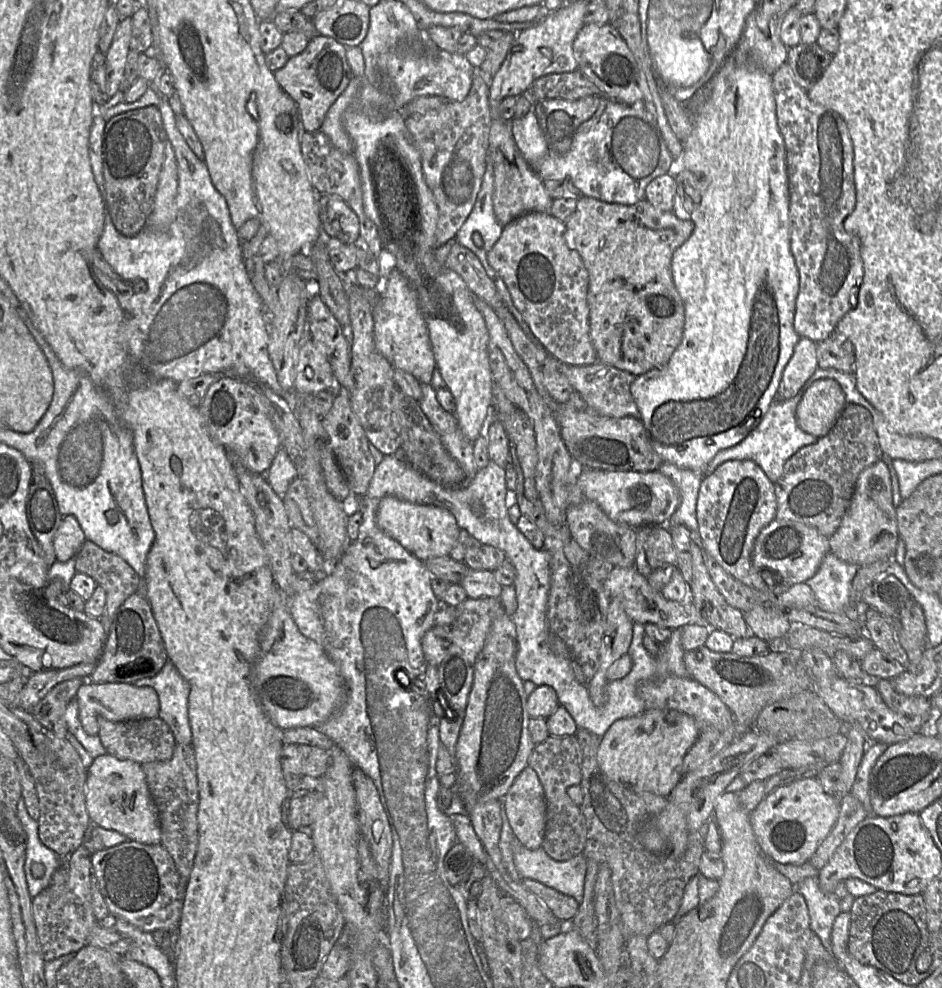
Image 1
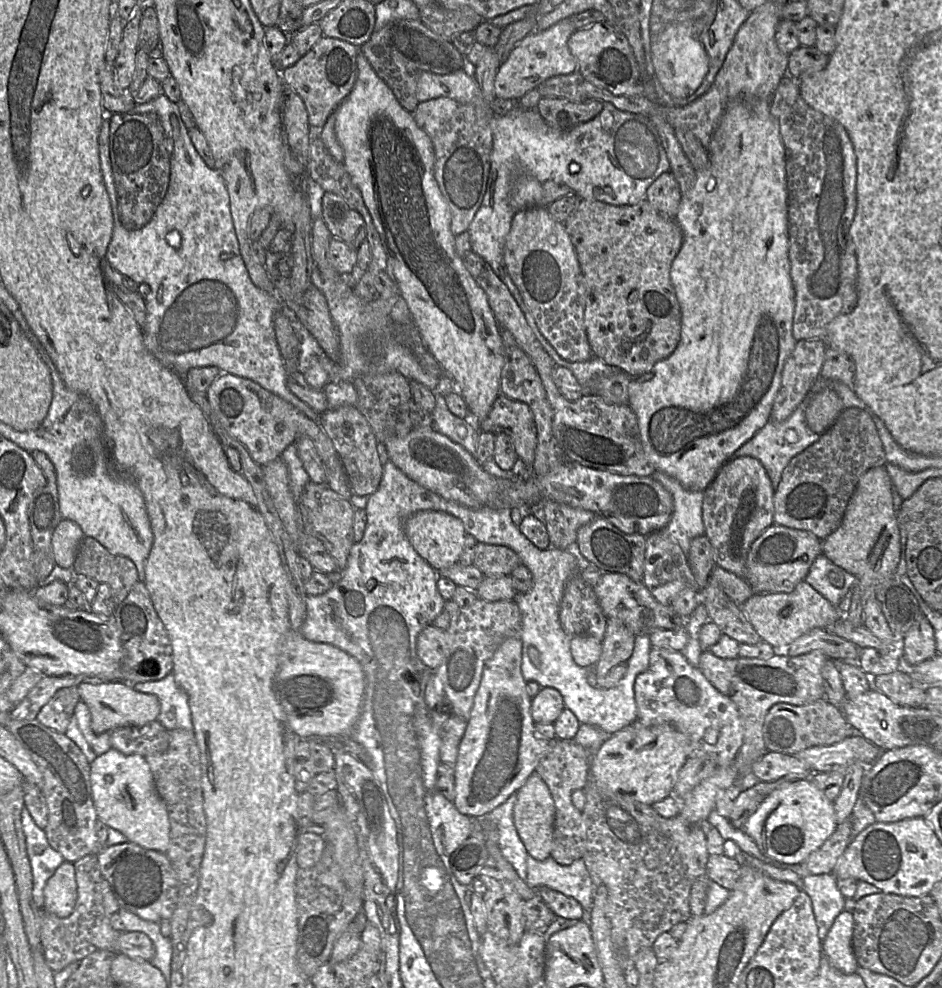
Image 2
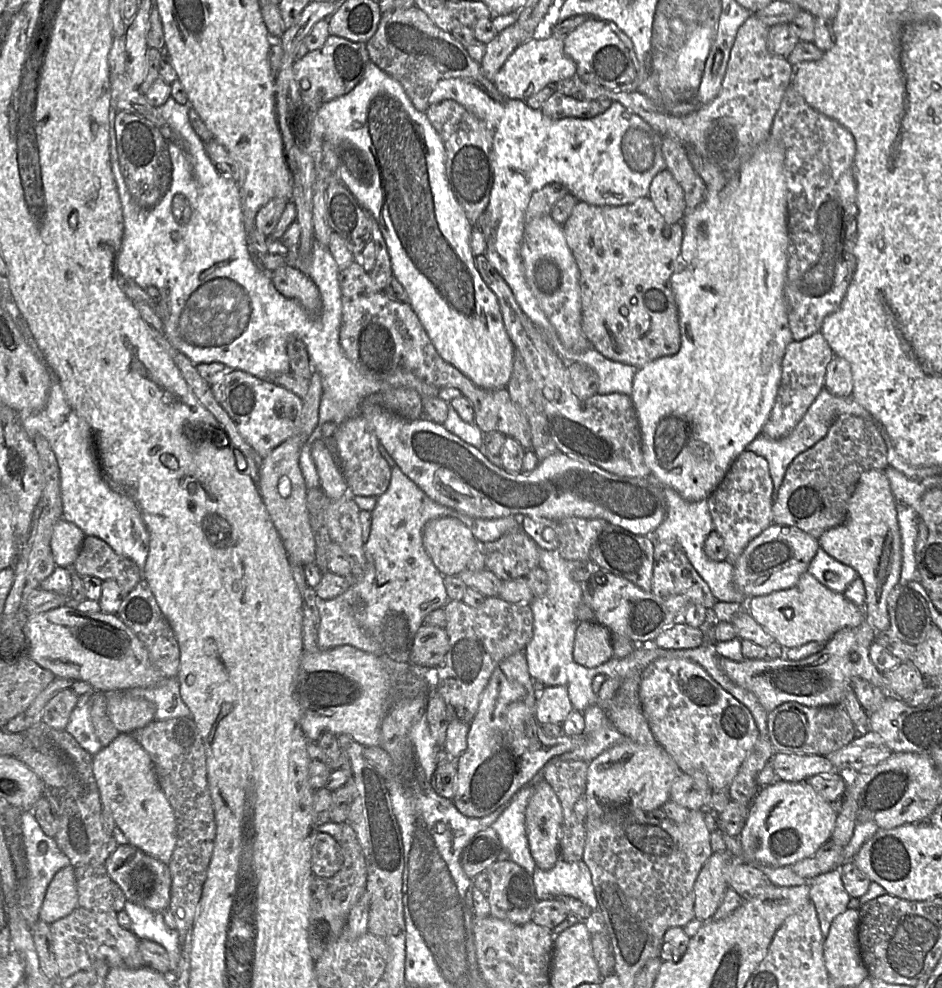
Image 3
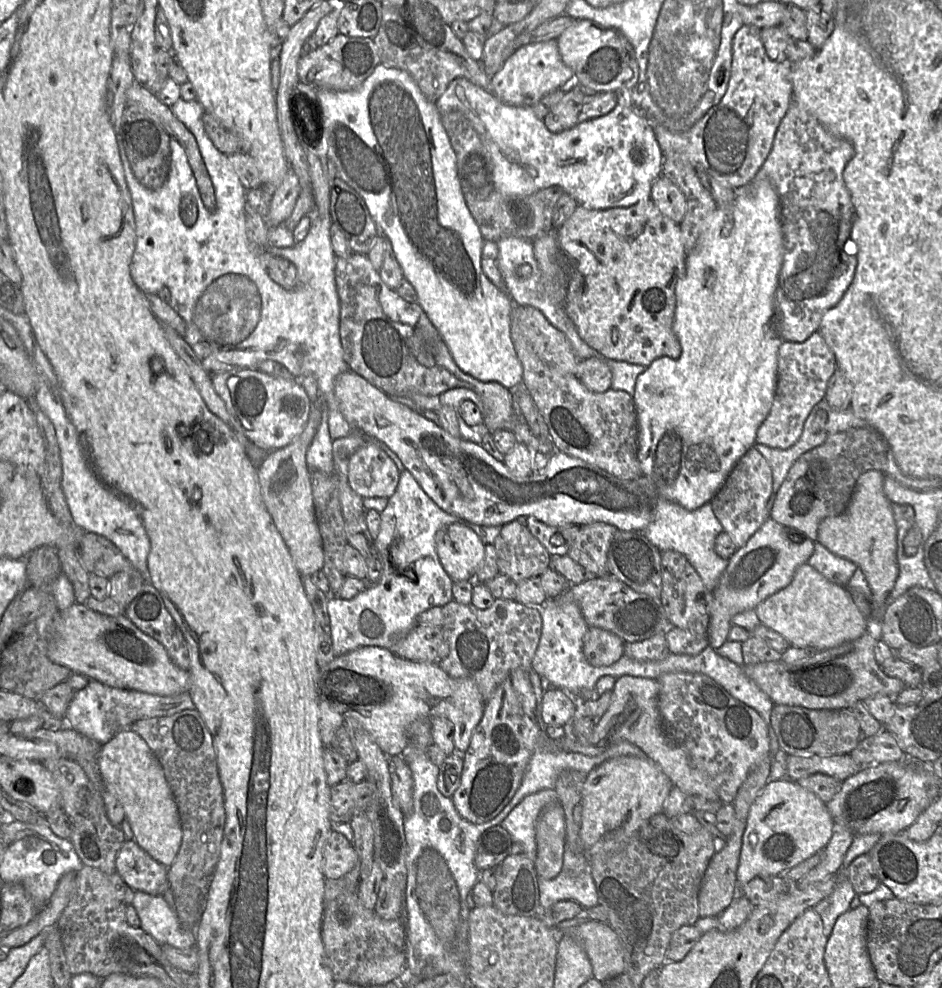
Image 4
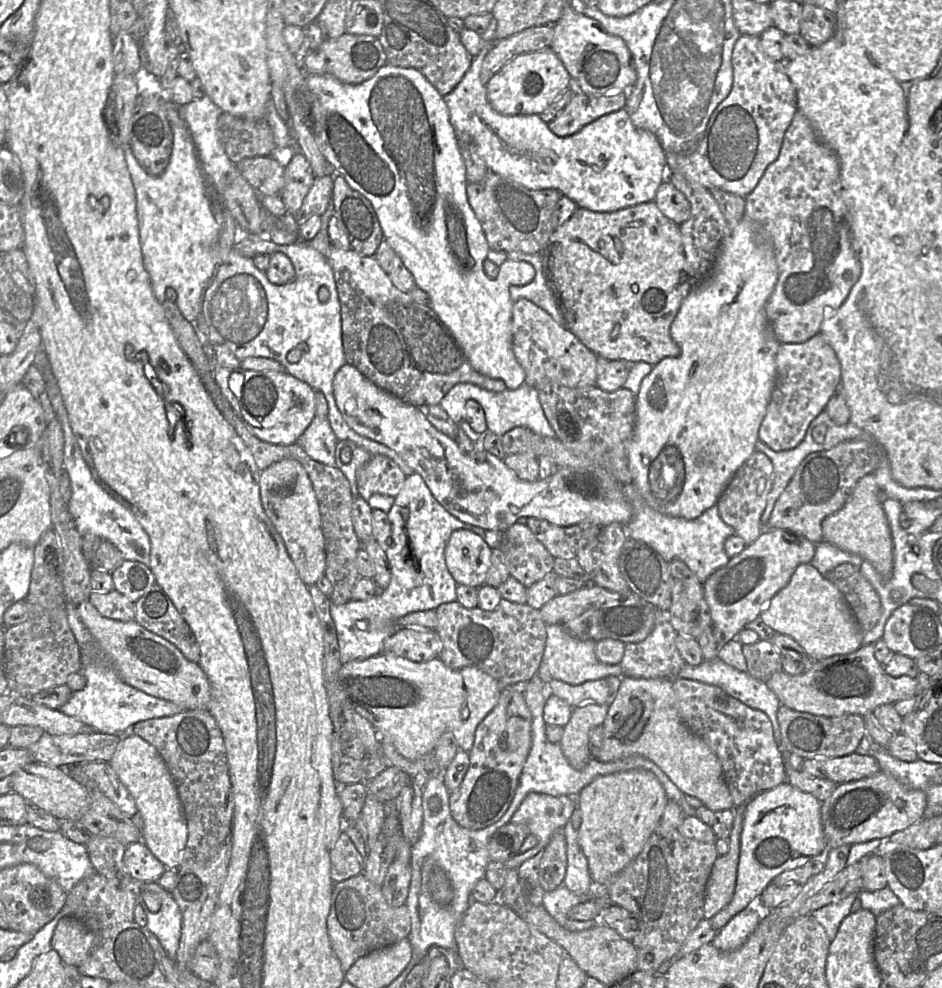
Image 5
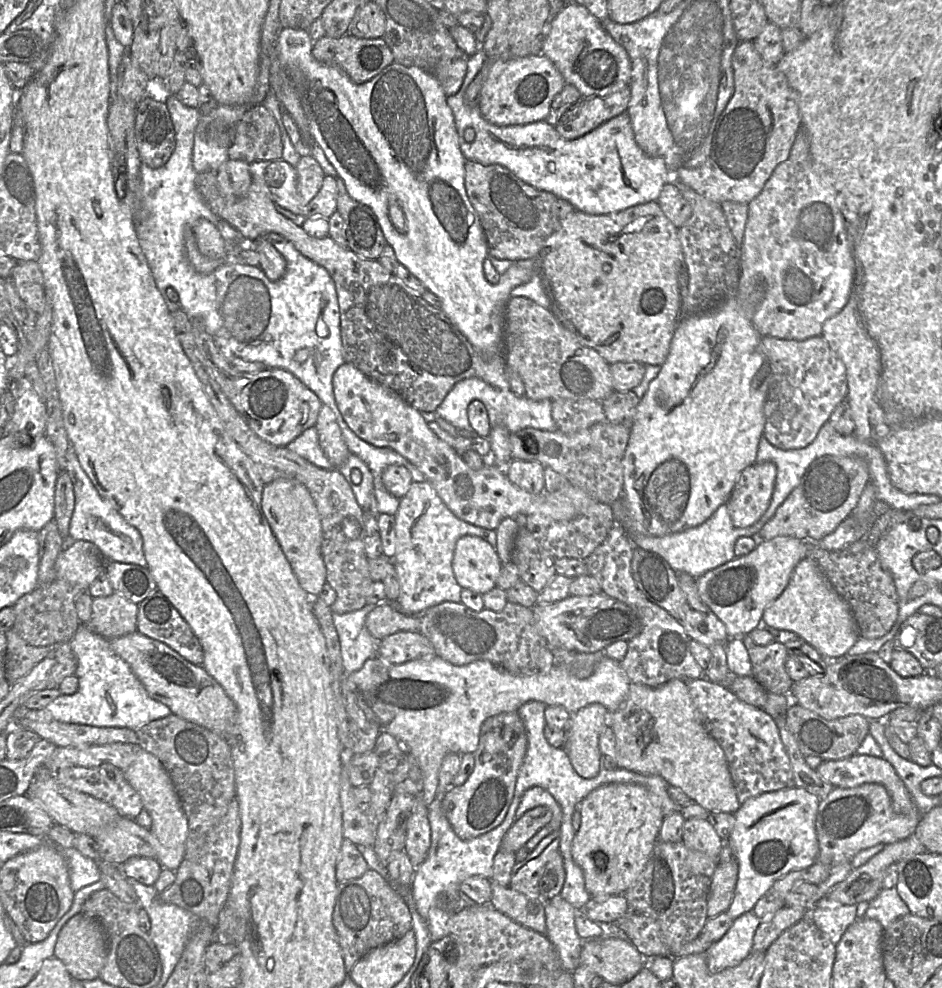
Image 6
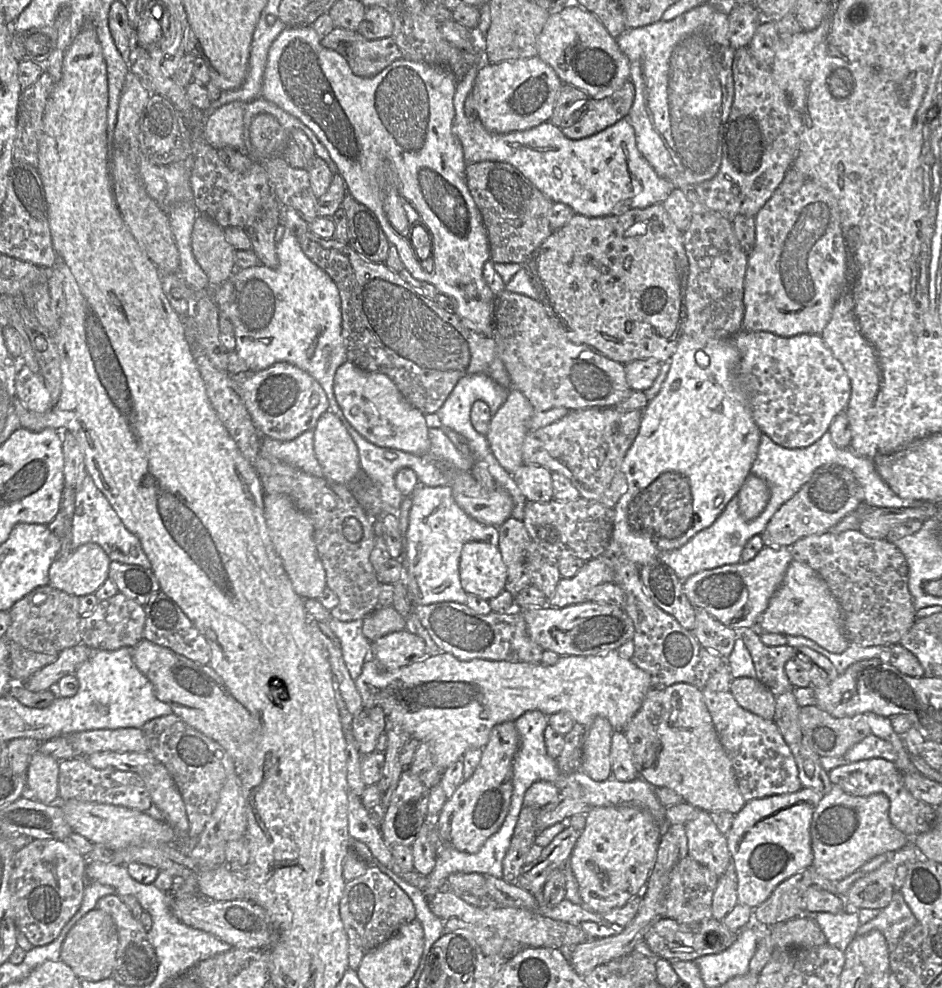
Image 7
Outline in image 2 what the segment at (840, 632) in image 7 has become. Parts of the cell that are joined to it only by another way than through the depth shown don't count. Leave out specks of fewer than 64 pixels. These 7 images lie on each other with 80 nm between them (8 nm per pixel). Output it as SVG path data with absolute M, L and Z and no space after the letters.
M805 580L791 592L754 594L742 605L742 611L762 641L778 648L789 646L812 629L825 629L845 615Z

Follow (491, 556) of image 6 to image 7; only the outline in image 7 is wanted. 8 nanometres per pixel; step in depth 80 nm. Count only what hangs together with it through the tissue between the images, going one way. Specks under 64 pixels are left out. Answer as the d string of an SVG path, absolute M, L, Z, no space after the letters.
M480 541L464 544L459 573L464 591L487 601L505 590L508 577L498 546Z

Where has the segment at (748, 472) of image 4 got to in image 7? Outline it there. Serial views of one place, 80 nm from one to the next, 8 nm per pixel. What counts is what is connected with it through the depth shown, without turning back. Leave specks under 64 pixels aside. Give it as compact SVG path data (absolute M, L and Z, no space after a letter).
M750 473L737 497L739 513L743 519L749 521L757 518L766 508L770 498L770 490L765 481Z

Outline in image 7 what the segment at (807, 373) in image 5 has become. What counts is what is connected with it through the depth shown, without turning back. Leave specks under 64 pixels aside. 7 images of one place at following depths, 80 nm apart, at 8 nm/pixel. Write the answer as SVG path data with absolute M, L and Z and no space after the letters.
M741 330L732 340L739 353L731 372L732 382L744 395L761 432L776 444L790 449L808 447L828 431L836 415L845 411L850 398L850 380L820 335L781 337L765 331Z

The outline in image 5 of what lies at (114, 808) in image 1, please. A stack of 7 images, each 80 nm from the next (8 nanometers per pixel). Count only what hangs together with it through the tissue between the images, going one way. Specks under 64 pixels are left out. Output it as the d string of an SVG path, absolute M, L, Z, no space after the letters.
M128 732L120 738L109 765L132 795L143 818L143 843L166 868L177 870L188 829L175 784L163 759L152 745Z

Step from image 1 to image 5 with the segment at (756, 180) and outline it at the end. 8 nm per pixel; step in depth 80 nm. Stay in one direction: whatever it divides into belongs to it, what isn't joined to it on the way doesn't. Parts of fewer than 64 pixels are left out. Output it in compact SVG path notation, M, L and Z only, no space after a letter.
M744 215L742 220L738 224L736 224L735 226L729 226L729 229L727 230L724 238L721 241L717 258L716 258L712 271L702 282L692 287L689 293L687 294L687 296L682 301L682 304L670 326L670 335L672 339L674 340L674 342L680 347L681 353L677 357L667 357L667 358L662 359L659 363L654 365L651 372L643 378L641 385L640 385L640 390L638 392L638 395L636 396L635 428L634 428L632 437L630 441L628 442L628 447L627 447L628 465L629 465L629 471L632 477L631 482L635 485L635 487L637 488L637 490L639 491L643 499L648 504L648 506L650 506L653 510L664 515L682 517L687 520L693 520L693 519L698 518L704 511L716 505L719 497L725 490L726 486L728 485L729 481L732 479L734 474L743 465L743 463L752 455L752 453L756 450L756 442L759 440L758 431L766 415L767 407L768 407L771 394L772 394L775 381L776 381L776 369L777 369L776 354L777 354L780 342L776 339L767 321L767 318L765 315L765 305L775 287L777 278L778 278L778 267L777 267L775 253L774 253L772 244L770 243L770 241L763 240L761 235L757 234L757 224L752 222L749 218L745 217Z

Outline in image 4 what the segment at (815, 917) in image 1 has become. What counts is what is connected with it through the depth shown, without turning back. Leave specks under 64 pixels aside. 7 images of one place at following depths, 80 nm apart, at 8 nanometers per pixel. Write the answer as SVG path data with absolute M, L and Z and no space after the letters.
M841 870L834 891L813 907L821 917L826 937L830 936L838 917L850 910L850 903L856 896L852 884Z

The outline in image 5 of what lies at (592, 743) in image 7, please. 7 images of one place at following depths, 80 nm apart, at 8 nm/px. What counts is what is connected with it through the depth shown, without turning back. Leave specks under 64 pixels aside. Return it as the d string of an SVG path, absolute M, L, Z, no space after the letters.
M587 702L573 708L560 745L570 765L582 770L591 760L589 732L601 726L608 714L609 704Z

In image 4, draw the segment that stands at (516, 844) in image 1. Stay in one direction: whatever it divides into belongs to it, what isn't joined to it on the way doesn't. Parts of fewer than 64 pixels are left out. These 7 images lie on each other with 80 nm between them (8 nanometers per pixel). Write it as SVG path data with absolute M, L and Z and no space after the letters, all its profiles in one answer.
M562 868L554 879L546 880L538 877L538 887L542 912L562 900L575 901L583 908L599 905L596 886L589 869L577 877L570 877Z

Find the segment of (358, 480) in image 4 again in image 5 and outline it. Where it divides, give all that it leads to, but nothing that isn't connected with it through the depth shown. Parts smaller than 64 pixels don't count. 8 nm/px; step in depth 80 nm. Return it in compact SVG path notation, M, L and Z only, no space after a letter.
M373 455L356 471L359 495L367 502L373 494L395 497L403 488L407 475L389 457Z

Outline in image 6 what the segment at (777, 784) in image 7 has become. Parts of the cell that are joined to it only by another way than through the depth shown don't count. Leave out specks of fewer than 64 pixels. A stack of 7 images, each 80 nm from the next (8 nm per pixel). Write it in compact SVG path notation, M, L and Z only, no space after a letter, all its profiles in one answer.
M707 678L685 681L694 706L703 725L723 749L740 803L759 794L793 787L791 762L781 740L775 720L761 708L739 700L727 687L710 682Z

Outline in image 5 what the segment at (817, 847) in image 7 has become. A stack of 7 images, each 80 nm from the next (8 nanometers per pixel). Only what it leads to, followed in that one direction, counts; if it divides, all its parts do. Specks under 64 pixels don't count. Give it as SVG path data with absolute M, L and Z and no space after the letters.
M882 770L870 777L840 784L829 798L821 802L821 818L826 846L831 850L842 845L852 846L874 839L889 839L895 833L903 831L921 820L924 817L926 806L925 792L904 785L893 775Z

